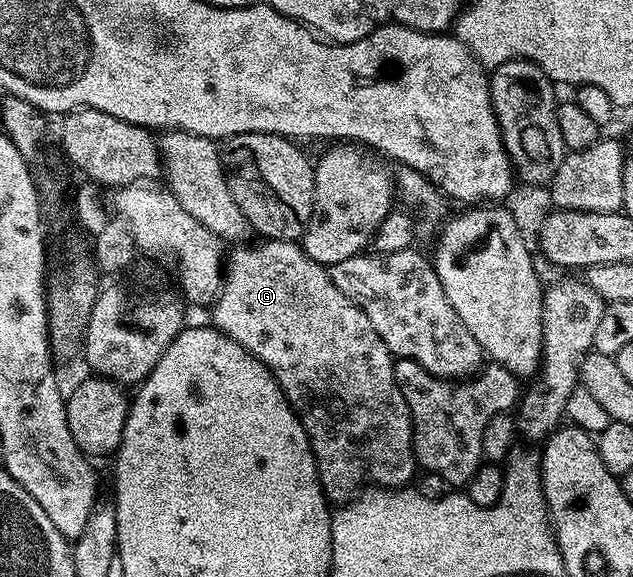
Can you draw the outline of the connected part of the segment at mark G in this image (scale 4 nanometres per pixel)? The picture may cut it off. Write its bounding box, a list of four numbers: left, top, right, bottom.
[211,239,419,506]

